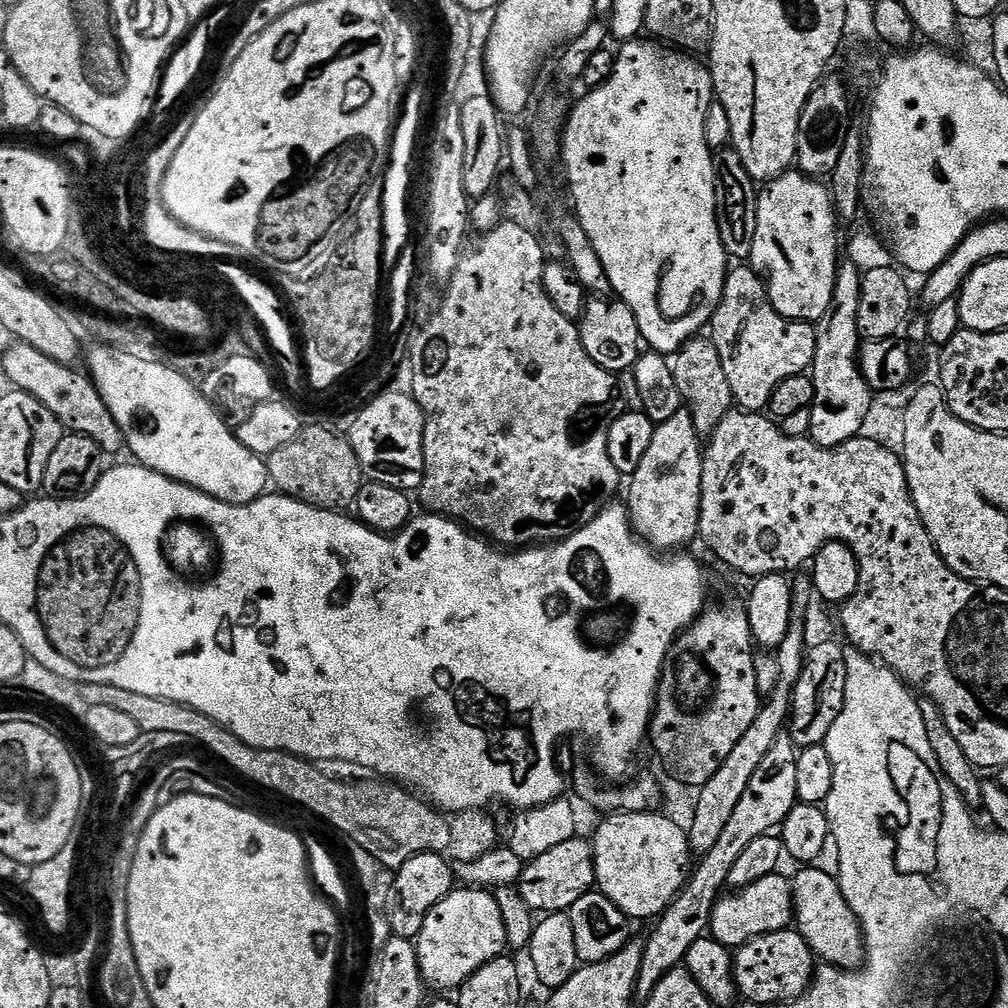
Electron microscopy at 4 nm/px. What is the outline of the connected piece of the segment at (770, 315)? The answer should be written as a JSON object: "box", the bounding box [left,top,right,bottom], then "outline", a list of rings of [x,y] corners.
{"box":[710,266,816,413],"outline":[[[736,266],[729,271],[727,278],[724,280],[724,296],[720,299],[720,304],[716,308],[716,312],[710,321],[710,338],[714,342],[714,346],[718,350],[718,358],[722,362],[722,370],[726,370],[726,382],[730,382],[730,390],[732,391],[732,399],[743,411],[763,413],[768,407],[768,399],[770,394],[774,394],[774,390],[786,378],[794,378],[795,376],[803,376],[812,367],[812,359],[814,358],[814,350],[816,349],[816,329],[811,323],[801,322],[799,320],[788,320],[785,316],[780,316],[778,310],[774,310],[774,306],[768,301],[768,294],[760,275],[756,273],[750,266]]]}

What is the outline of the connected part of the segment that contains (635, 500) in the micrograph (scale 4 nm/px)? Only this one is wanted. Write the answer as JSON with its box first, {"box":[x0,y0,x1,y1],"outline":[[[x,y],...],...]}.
{"box":[626,410,704,550],"outline":[[[681,410],[678,414],[674,414],[674,418],[666,418],[666,422],[656,425],[654,430],[654,438],[650,438],[650,446],[646,450],[646,455],[642,458],[636,473],[630,477],[632,484],[628,488],[628,500],[626,499],[626,507],[628,509],[628,518],[632,522],[632,531],[644,541],[645,544],[657,549],[676,548],[672,550],[684,550],[688,543],[693,539],[697,539],[700,531],[700,487],[702,486],[702,470],[704,469],[704,453],[702,451],[702,438],[694,430],[694,422],[692,415],[687,410]]]}

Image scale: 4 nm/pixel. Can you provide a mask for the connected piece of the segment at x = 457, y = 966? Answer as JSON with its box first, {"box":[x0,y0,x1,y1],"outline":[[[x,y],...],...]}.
{"box":[416,887,506,989],"outline":[[[461,887],[453,890],[430,914],[426,914],[426,922],[422,922],[422,930],[416,937],[416,957],[420,963],[420,972],[424,975],[429,985],[437,984],[440,988],[459,989],[460,985],[474,974],[486,962],[490,962],[495,956],[503,956],[506,952],[506,926],[502,922],[502,910],[498,910],[498,902],[495,895],[488,890],[477,890],[475,887]]]}

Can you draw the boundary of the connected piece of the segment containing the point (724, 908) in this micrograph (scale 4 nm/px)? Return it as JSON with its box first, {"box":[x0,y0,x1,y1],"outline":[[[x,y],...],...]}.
{"box":[711,875,794,950],"outline":[[[780,875],[758,878],[758,882],[739,889],[735,894],[728,894],[732,896],[725,895],[717,900],[716,909],[712,911],[711,938],[729,950],[735,950],[762,934],[789,927],[794,920],[792,886],[787,875]]]}

